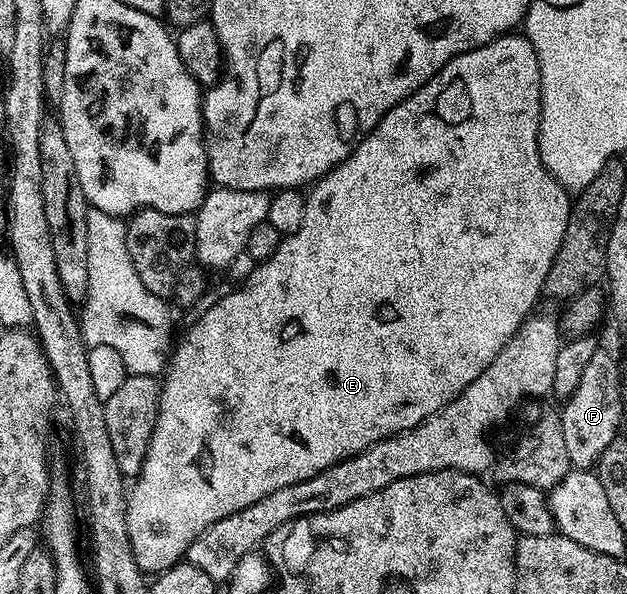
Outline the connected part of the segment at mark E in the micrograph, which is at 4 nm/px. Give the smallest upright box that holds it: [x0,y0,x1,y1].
[126,34,572,574]

